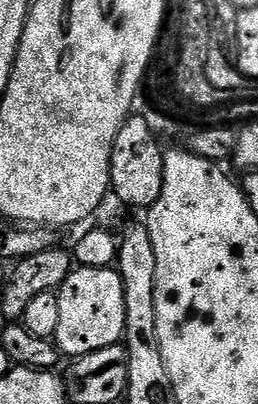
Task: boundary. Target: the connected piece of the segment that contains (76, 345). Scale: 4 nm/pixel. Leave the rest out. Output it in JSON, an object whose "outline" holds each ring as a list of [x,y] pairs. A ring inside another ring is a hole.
{"outline":[[[81,266],[73,269],[67,280],[60,285],[58,293],[58,330],[54,341],[61,355],[75,360],[123,339],[126,296],[120,274],[115,268],[103,270]]]}

